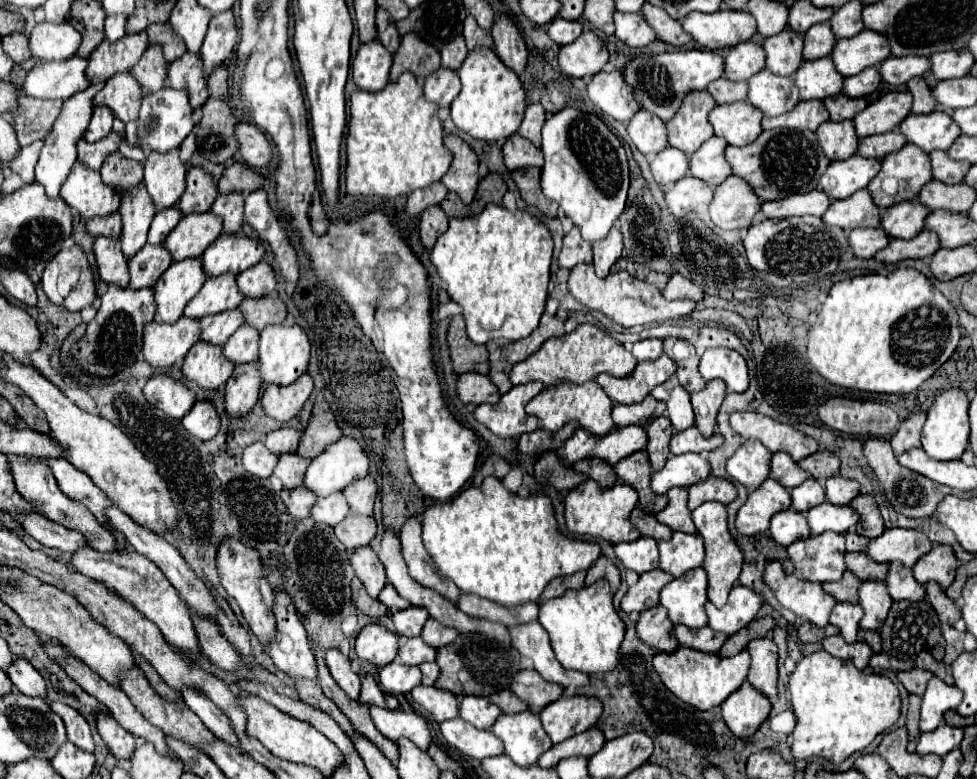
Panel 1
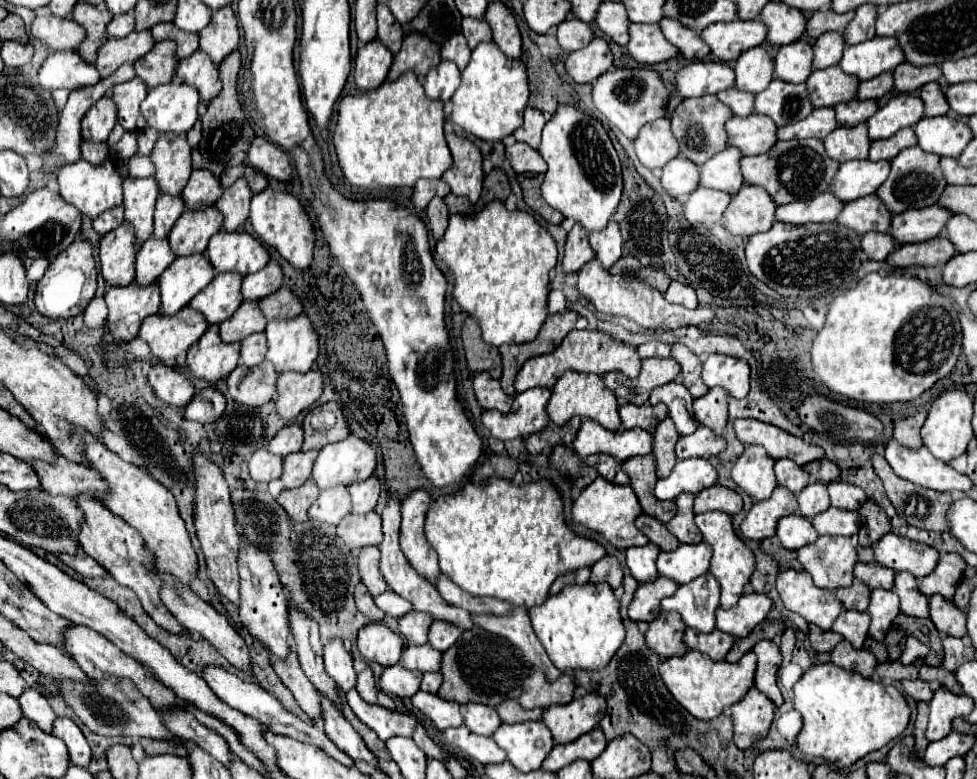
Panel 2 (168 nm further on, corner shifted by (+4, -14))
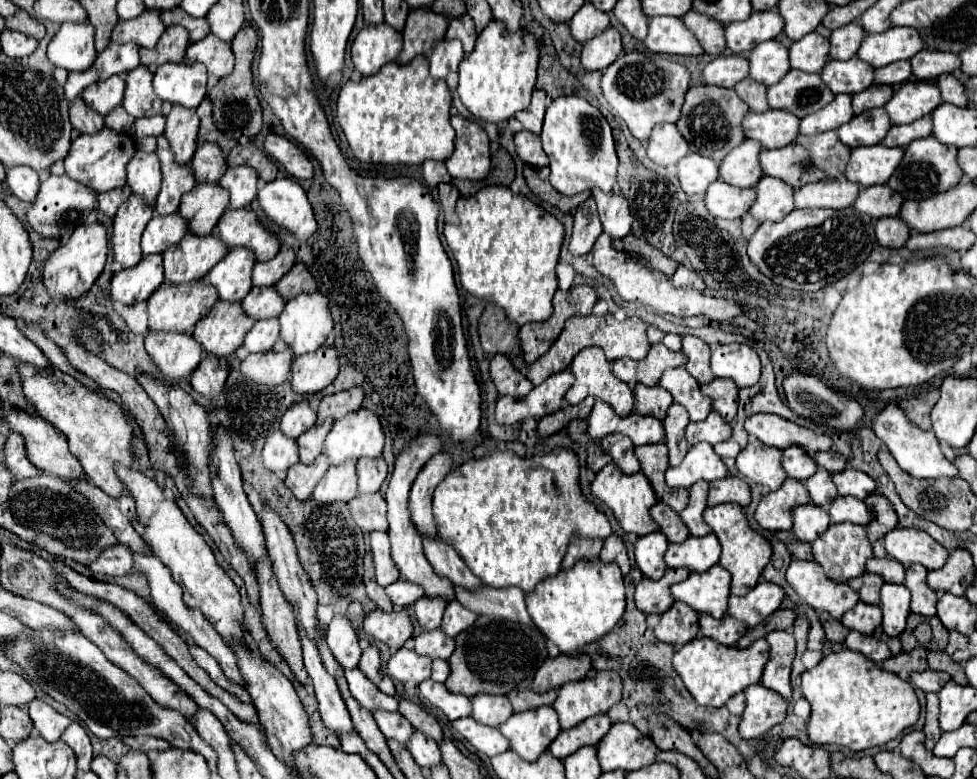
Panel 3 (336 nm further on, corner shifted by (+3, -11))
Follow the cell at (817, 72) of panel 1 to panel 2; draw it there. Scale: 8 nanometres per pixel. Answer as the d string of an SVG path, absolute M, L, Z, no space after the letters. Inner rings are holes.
M830 66L824 70L814 70L806 80L810 100L814 108L836 106L840 102L850 102L856 96L860 80L844 74L840 66Z

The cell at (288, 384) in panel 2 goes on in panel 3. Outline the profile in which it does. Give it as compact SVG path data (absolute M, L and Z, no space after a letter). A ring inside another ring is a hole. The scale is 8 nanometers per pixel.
M333 345L317 349L313 355L295 357L291 365L291 389L293 393L305 397L323 391L339 373L337 349Z

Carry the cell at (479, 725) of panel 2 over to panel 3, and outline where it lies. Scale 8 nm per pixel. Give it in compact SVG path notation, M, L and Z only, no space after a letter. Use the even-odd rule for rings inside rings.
M475 695L471 699L473 703L473 713L471 717L489 727L499 727L505 719L513 715L513 709L509 707L507 697L495 697L495 695Z

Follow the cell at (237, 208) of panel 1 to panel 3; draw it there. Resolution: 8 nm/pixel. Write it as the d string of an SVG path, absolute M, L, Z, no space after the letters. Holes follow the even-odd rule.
M245 165L227 169L227 173L219 181L219 185L231 193L231 199L229 199L231 209L243 209L255 199L257 195L255 183L257 183L257 173L253 173L251 167L245 167Z

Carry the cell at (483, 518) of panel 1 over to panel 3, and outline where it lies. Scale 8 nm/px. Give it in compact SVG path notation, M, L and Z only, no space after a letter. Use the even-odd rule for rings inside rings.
M567 449L535 455L531 459L521 459L511 451L495 451L483 459L471 459L437 485L433 515L441 539L461 555L473 575L489 587L519 587L523 593L533 593L541 581L559 573L561 561L573 539L607 539L611 535L607 517L583 499L579 489L579 461L577 455Z

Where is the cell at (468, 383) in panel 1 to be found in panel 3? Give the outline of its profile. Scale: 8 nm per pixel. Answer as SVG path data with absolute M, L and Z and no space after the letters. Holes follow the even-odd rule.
M495 355L491 359L489 365L489 373L491 373L491 381L497 387L499 395L511 395L515 399L525 397L531 391L531 383L527 381L527 377L523 377L521 373L517 373L513 369L513 365L503 357L503 355Z

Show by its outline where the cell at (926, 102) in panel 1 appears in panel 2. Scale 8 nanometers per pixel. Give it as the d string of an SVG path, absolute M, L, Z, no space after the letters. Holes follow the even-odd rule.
M928 82L926 86L922 86L920 98L924 100L926 116L942 116L942 114L948 114L950 110L948 100L944 98L942 86L938 82Z

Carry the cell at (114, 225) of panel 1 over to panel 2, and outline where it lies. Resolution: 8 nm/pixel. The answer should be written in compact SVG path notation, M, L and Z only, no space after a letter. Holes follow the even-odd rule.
M120 204L120 206L114 206L112 210L106 210L104 214L96 216L94 218L94 230L104 236L106 232L118 228L122 222L124 222L124 206Z

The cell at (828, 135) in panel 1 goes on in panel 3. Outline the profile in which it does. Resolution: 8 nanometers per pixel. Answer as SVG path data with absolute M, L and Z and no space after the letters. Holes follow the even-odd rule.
M869 109L863 115L857 115L849 123L841 125L837 131L839 131L839 139L849 149L855 149L859 145L871 147L879 143L887 135L889 127L891 123L889 117L885 115L885 109Z

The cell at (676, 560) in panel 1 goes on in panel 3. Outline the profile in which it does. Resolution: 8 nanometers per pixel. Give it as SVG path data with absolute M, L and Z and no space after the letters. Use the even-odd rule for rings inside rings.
M713 533L705 537L687 537L679 545L675 543L669 545L665 553L665 565L669 569L685 567L691 573L695 571L703 573L717 563L719 555L721 555L721 545Z

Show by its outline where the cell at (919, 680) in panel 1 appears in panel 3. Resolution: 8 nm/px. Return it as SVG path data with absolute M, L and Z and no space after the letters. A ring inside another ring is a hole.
M923 671L923 673L913 673L911 683L917 685L923 693L937 693L951 677L943 671Z

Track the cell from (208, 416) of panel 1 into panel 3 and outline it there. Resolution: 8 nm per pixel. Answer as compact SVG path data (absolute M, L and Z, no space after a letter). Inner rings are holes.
M209 355L203 357L199 369L191 375L193 389L205 399L215 399L223 391L225 381L227 381L227 369L219 363L219 359L209 359Z

